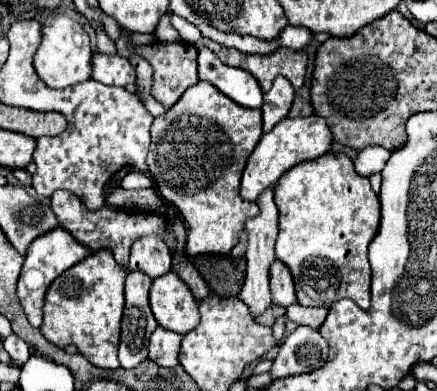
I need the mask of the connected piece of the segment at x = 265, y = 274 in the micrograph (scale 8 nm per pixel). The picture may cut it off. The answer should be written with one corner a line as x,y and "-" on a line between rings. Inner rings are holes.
273,187
263,191
263,195
259,195
257,205
259,205
261,213
245,223
245,231
249,235
249,245
247,245
247,253
245,253
247,275
245,275
243,289
237,295
243,303
247,303
253,319
259,317
261,313
265,313
265,309
269,309
273,305
271,293
269,293
269,265
275,259
275,239
277,239
277,207
273,203

